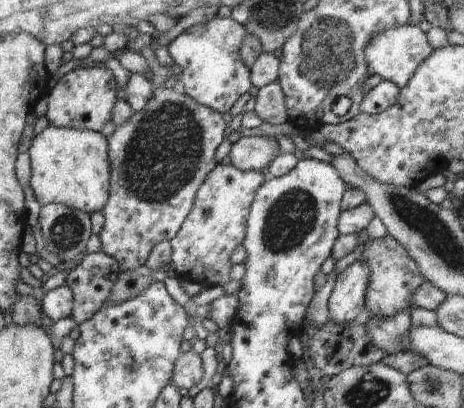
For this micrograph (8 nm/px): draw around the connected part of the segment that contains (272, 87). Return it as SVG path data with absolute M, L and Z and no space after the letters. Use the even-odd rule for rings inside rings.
M273 81L261 87L257 93L254 113L259 115L263 122L281 125L289 122L285 97L278 81Z

